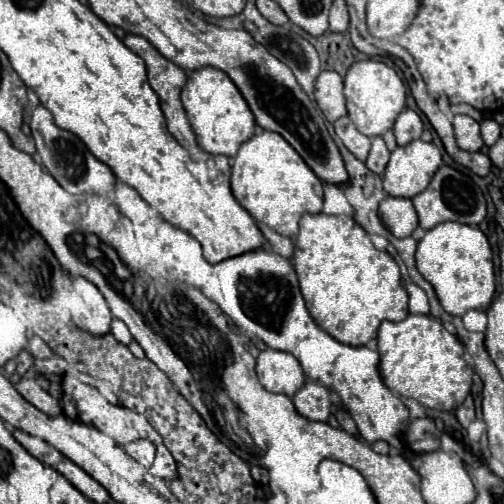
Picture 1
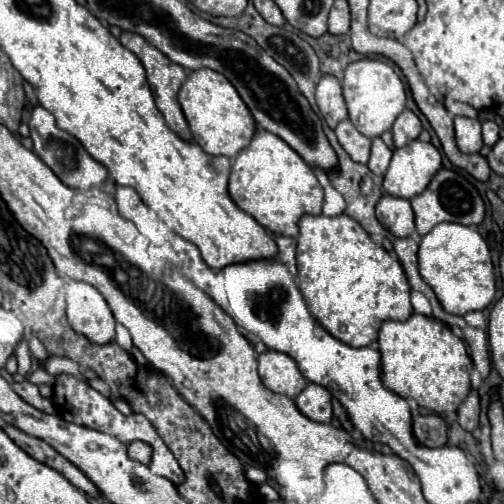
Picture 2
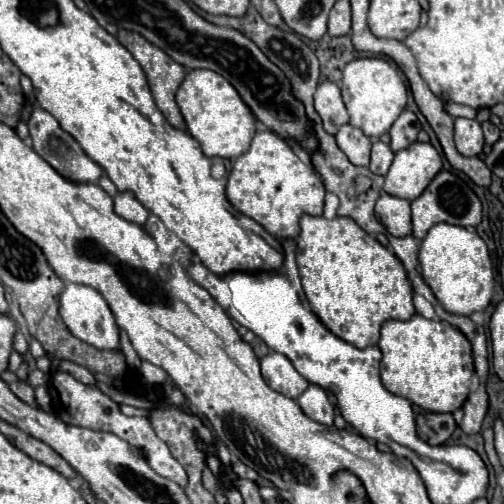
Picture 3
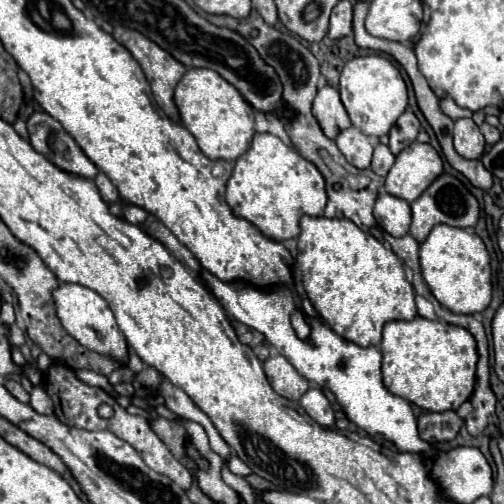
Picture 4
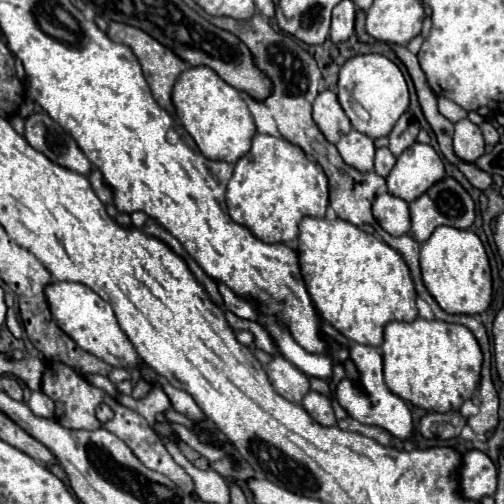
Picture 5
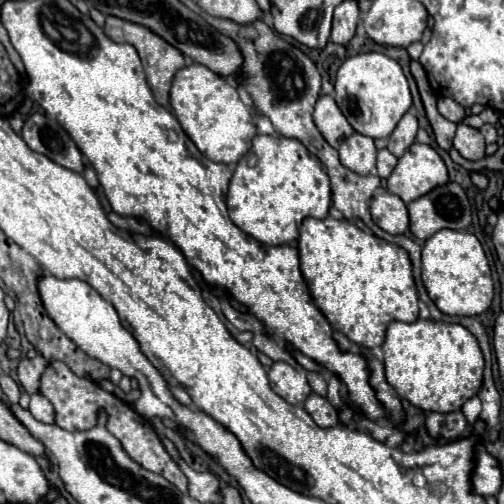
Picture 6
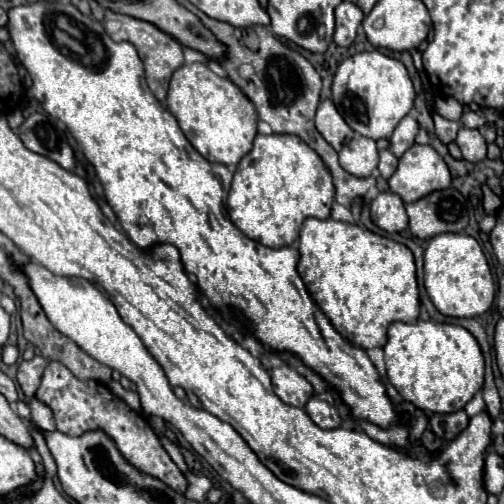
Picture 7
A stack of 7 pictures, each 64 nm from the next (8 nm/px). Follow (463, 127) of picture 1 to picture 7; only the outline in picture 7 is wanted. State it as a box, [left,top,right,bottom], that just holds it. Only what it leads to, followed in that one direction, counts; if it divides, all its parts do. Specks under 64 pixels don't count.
[456,128,486,162]

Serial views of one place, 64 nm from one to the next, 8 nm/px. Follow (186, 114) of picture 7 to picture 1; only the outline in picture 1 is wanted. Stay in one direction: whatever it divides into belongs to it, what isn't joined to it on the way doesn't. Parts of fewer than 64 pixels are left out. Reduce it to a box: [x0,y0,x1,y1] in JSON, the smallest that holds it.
[182,66,254,156]

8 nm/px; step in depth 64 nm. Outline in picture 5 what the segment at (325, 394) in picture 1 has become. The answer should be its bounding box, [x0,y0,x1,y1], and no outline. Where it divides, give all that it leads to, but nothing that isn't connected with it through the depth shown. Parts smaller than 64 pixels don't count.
[302,392,336,426]

